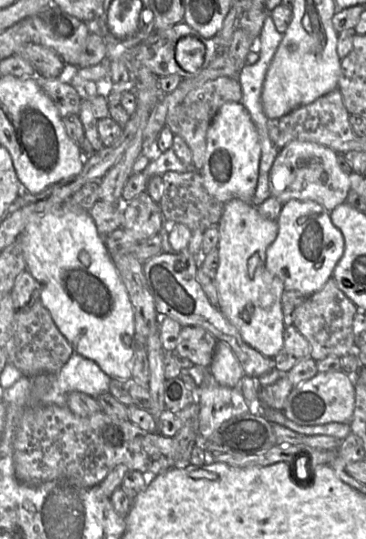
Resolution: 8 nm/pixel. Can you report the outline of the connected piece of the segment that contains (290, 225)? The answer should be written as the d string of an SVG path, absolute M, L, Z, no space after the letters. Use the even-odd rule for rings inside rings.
M290 200L277 219L278 235L266 250L266 269L280 278L286 291L310 296L321 290L345 250L341 231L332 223L330 212L315 201Z

